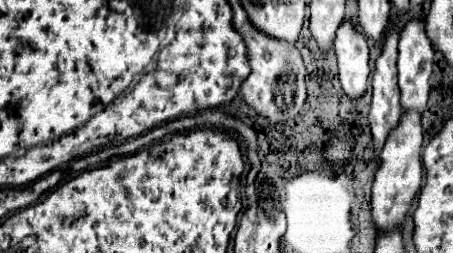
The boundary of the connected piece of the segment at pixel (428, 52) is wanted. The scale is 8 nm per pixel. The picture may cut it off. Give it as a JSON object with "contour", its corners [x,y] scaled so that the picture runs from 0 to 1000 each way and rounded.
{"contour":[[[901,87],[892,119],[883,126],[883,174],[879,174],[879,340],[887,364],[883,411],[892,443],[936,443],[945,379],[949,379],[949,300],[954,300],[954,253],[958,253],[958,190],[949,158],[940,150],[936,95],[932,87]]]}

